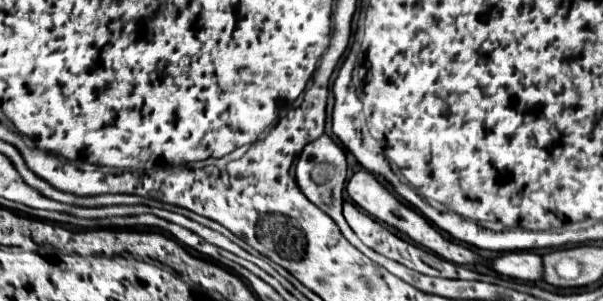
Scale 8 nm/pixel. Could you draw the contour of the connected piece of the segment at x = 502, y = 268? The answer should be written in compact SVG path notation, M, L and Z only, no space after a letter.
M507 252L493 260L493 268L515 280L535 282L543 278L543 258L533 252Z

